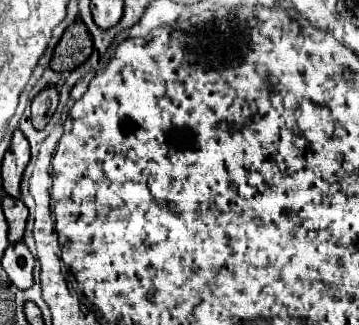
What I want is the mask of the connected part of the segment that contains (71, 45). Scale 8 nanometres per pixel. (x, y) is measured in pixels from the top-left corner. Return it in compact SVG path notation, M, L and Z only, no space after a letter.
M77 17L73 25L69 25L57 43L53 57L51 57L51 69L53 71L73 71L79 65L83 65L93 51L93 39L85 27L85 23Z

